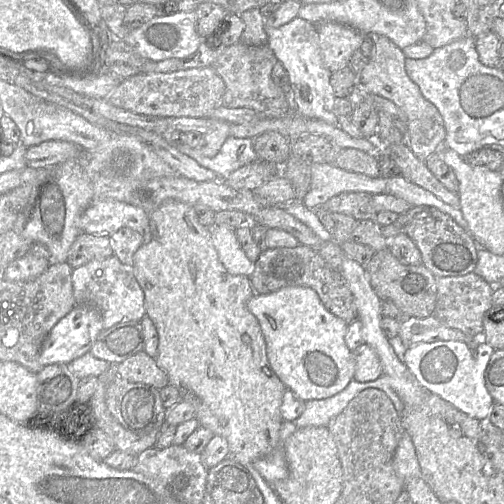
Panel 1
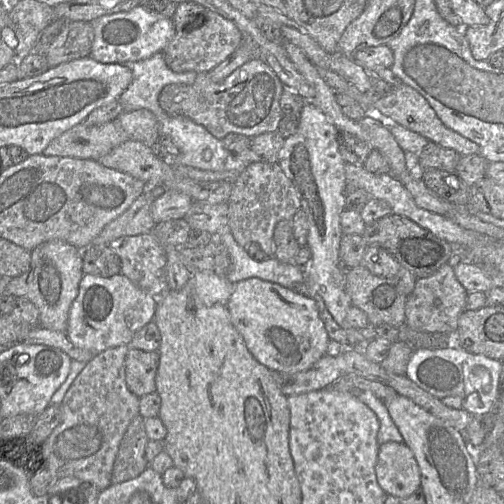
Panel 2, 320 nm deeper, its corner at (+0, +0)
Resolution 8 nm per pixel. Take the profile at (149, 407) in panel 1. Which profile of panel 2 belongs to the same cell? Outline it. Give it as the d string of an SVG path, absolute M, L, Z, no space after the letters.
M138 414L130 422L120 442L113 465L111 484L134 479L149 466L145 457L148 440L145 418Z

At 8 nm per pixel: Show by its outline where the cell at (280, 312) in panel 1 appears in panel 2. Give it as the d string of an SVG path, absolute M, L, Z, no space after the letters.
M251 277L235 283L227 308L248 350L271 370L297 373L309 369L326 354L328 332L316 301L280 284Z

